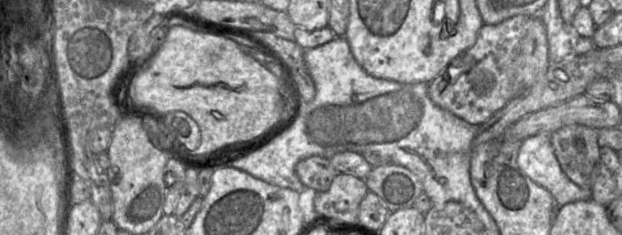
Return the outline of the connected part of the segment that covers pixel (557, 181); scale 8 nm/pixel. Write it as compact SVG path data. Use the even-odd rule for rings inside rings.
M539 133L521 142L517 163L529 178L547 189L556 206L592 199L591 189L572 182L561 169L550 139L551 133Z

